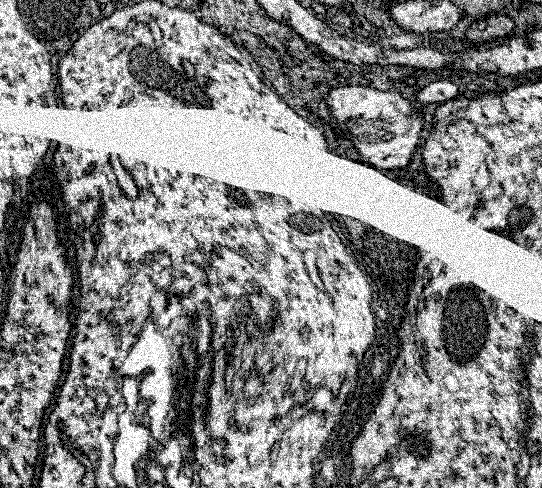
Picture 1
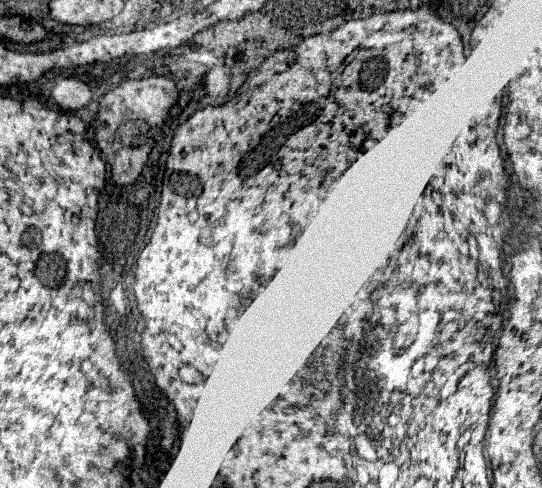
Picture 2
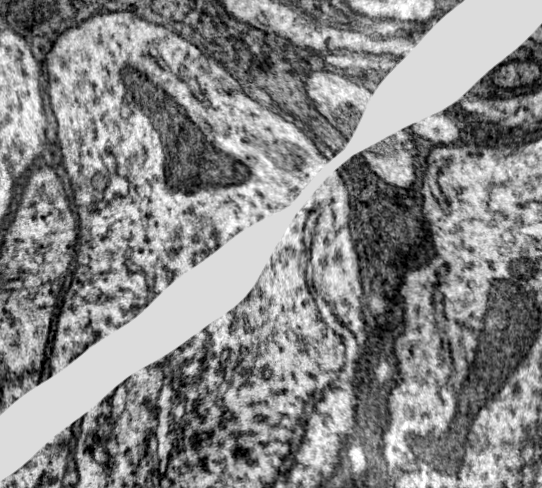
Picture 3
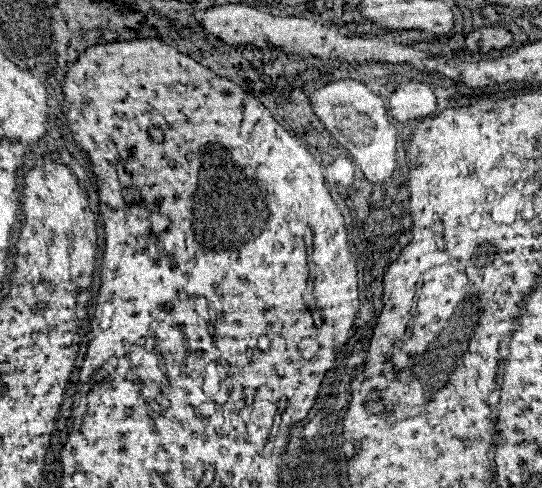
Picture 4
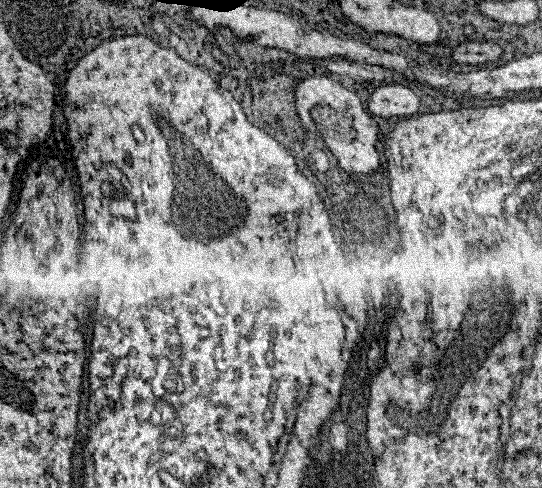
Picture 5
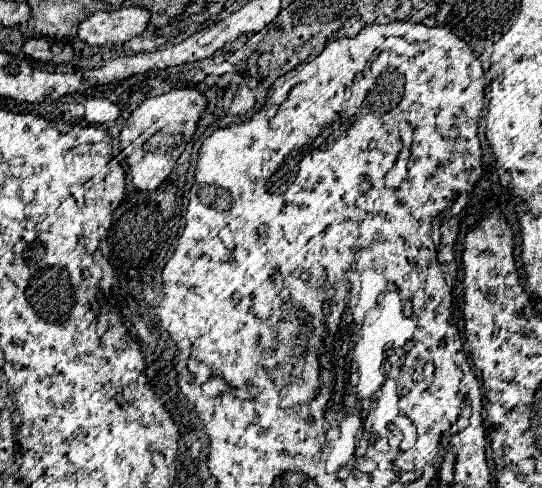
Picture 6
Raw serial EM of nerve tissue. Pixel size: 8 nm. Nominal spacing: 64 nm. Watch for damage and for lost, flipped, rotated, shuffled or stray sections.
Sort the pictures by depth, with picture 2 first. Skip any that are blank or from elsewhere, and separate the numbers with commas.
2, 6, 1, 3, 5, 4

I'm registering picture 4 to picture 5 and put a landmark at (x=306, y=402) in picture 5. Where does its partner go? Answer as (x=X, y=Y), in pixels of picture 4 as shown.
(x=291, y=406)

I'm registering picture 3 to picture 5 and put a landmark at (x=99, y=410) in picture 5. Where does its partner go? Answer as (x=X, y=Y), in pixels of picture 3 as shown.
(x=89, y=454)

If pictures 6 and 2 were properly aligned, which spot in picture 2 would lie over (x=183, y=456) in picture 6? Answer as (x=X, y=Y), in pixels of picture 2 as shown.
(x=160, y=439)

